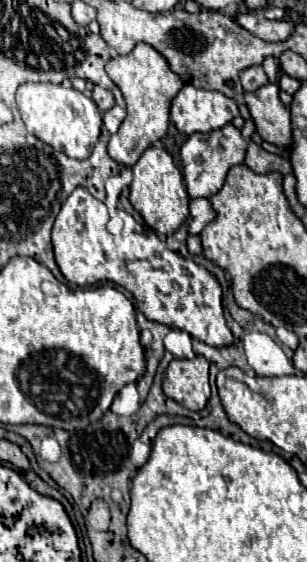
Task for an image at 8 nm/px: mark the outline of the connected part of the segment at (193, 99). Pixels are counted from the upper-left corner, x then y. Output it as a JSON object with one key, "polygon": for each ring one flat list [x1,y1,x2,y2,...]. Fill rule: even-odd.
{"polygon":[[185,85,171,103,171,121,179,133,209,133,221,129,239,115,235,99,225,97,219,91,197,89]]}

